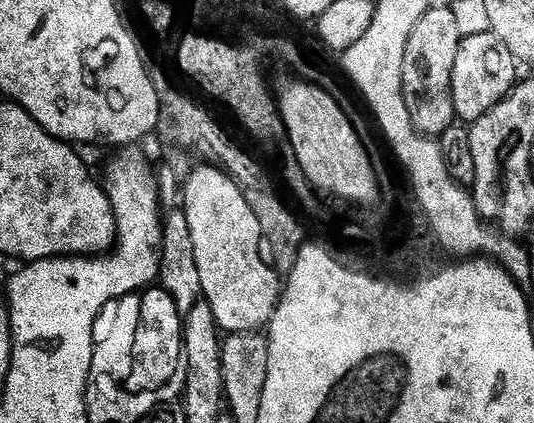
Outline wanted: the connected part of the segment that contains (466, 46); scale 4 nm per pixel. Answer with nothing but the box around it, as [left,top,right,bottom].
[453,31,517,123]

